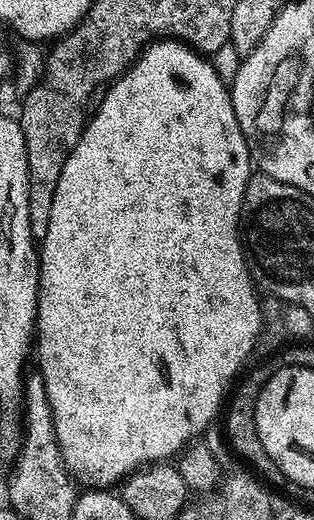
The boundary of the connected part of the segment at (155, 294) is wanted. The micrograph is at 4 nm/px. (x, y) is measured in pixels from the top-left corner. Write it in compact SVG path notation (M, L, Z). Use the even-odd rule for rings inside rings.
M172 38L154 40L152 44L148 44L143 49L140 56L129 65L126 71L122 72L116 80L104 89L104 92L105 97L102 98L97 113L94 116L92 113L88 117L75 150L71 150L71 154L67 158L67 166L63 166L63 174L59 174L59 186L55 186L55 202L51 206L51 222L47 226L47 234L39 242L41 273L39 274L39 290L37 291L37 326L35 329L35 362L37 360L41 366L39 375L43 378L47 390L47 398L55 426L55 438L59 442L61 457L65 467L69 470L70 477L77 482L82 480L85 483L83 485L90 489L112 489L114 486L120 485L125 477L136 472L138 468L150 462L165 462L176 457L186 445L200 437L197 436L200 432L207 431L209 423L216 416L218 419L219 413L226 403L227 393L230 391L231 385L238 379L242 369L246 367L244 364L247 364L251 350L257 341L257 335L261 333L263 327L261 304L257 301L259 292L253 283L253 275L249 273L249 267L241 249L241 233L239 231L243 190L247 190L247 182L251 175L251 157L247 142L243 138L243 130L239 130L239 122L235 118L230 89L227 87L226 81L222 80L220 74L216 72L212 59L206 58L196 48L189 47L181 40Z

